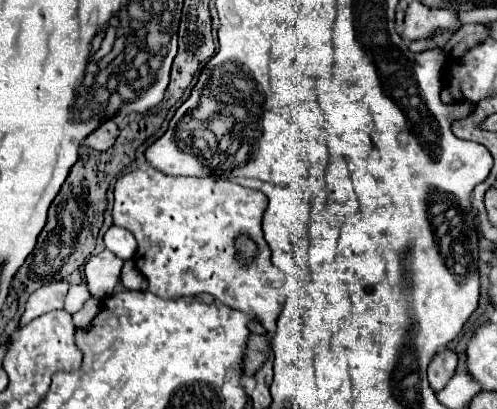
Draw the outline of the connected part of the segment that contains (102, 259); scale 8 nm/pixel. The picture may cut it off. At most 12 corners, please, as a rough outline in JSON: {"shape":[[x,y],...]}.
{"shape":[[109,250],[85,264],[85,280],[95,294],[111,296],[123,260]]}

